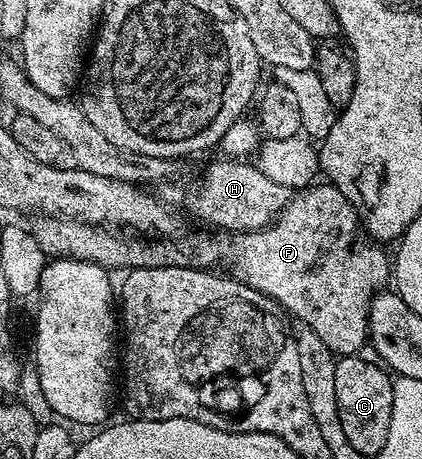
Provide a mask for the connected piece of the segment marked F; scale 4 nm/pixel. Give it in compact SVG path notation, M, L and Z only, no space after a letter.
M313 183L307 189L293 192L271 225L249 233L220 231L215 234L217 237L211 237L208 233L196 233L181 245L176 241L152 241L149 245L136 241L131 245L104 227L81 223L75 219L40 215L32 225L32 237L42 252L49 253L49 258L94 261L105 267L124 265L123 267L149 269L163 265L189 265L191 269L211 270L220 261L219 268L227 276L247 285L249 289L263 293L265 298L272 300L273 297L286 312L293 313L301 321L304 329L314 331L314 335L318 335L318 339L322 339L324 346L331 349L333 354L352 355L363 350L360 348L369 340L368 306L373 296L387 286L384 284L389 284L390 257L380 250L383 248L379 244L363 245L356 238L358 218L350 199L346 199L346 195L342 195L342 191L338 191L331 183L320 184Z

